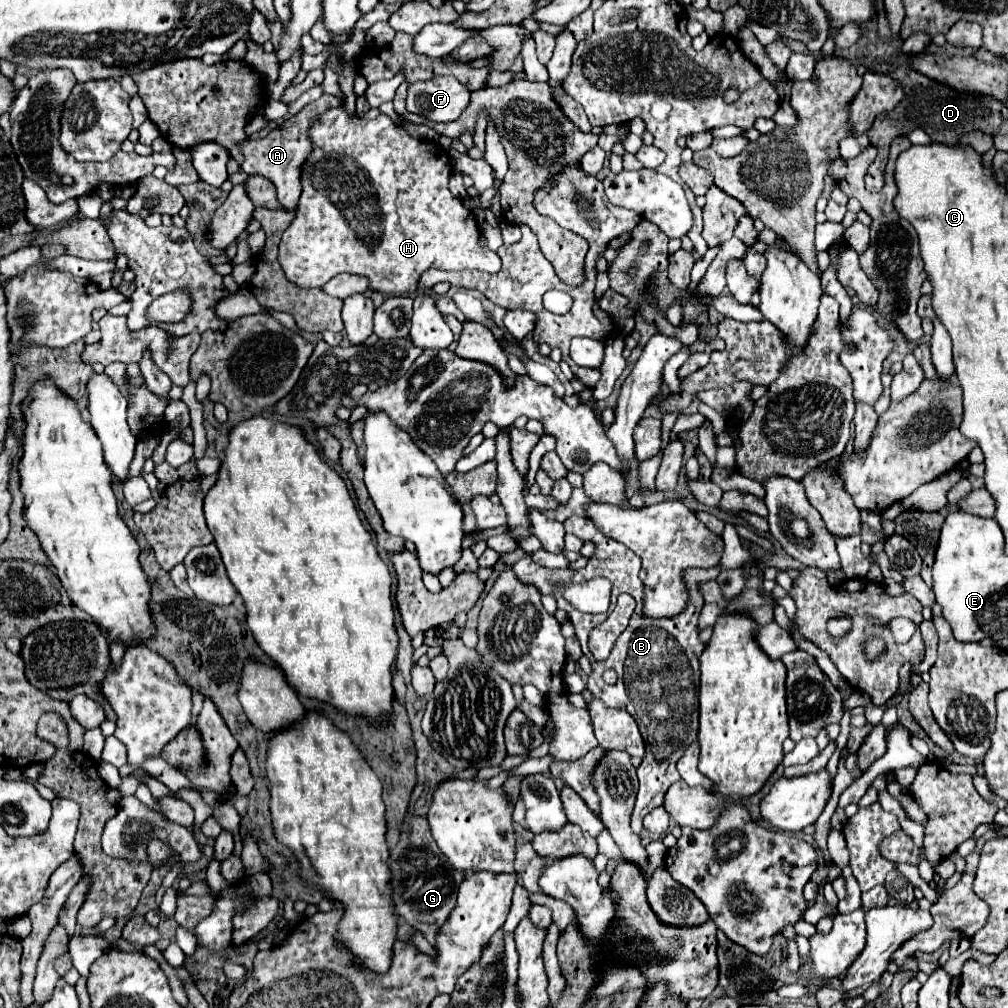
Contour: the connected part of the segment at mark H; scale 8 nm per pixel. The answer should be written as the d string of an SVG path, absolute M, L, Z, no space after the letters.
M343 106L325 110L323 114L319 114L319 118L313 118L313 124L309 126L309 138L313 138L311 140L313 150L307 156L307 162L303 164L303 170L301 170L303 192L301 192L301 198L299 198L297 214L295 214L293 222L289 224L289 228L285 230L281 242L279 242L279 264L281 264L289 282L293 282L297 286L303 286L303 288L321 288L335 274L347 272L347 274L367 276L369 290L381 292L381 294L387 294L387 296L395 296L395 294L413 294L413 292L417 292L417 282L419 282L421 274L429 268L439 268L439 270L465 270L465 268L469 268L469 270L481 270L481 272L497 272L501 268L501 258L493 250L479 246L481 232L479 232L475 214L471 210L467 210L465 204L449 192L451 162L449 162L449 154L437 142L425 142L425 140L409 136L407 130L401 124L395 124L385 114L379 114L375 120L359 120L357 116L349 116Z

